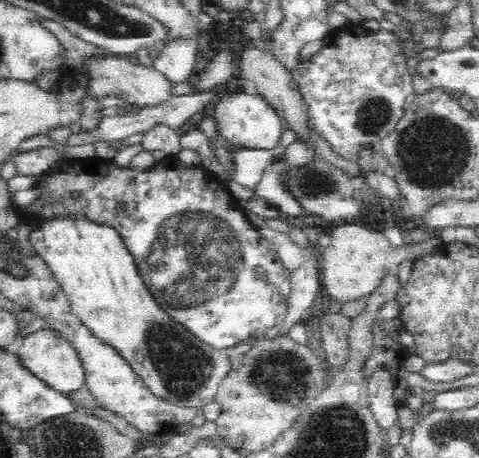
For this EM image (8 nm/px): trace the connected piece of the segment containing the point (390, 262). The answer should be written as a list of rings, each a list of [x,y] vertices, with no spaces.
[[[359,224],[335,228],[331,235],[331,245],[320,251],[320,277],[331,300],[343,305],[368,298],[381,285],[383,279],[395,274],[402,262],[415,261],[429,252],[433,253],[433,249],[442,243],[437,238],[429,238],[417,243],[393,247],[384,233],[372,231]]]

